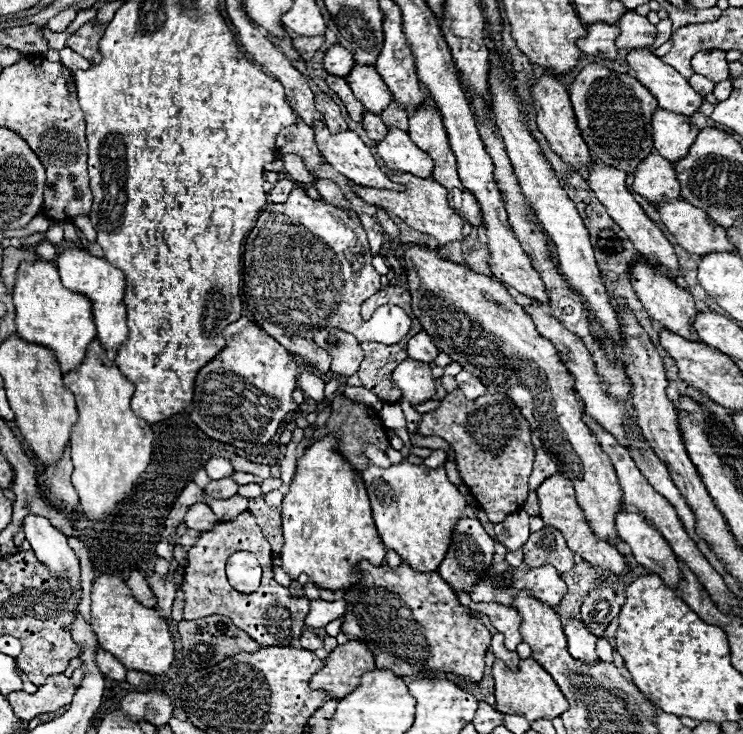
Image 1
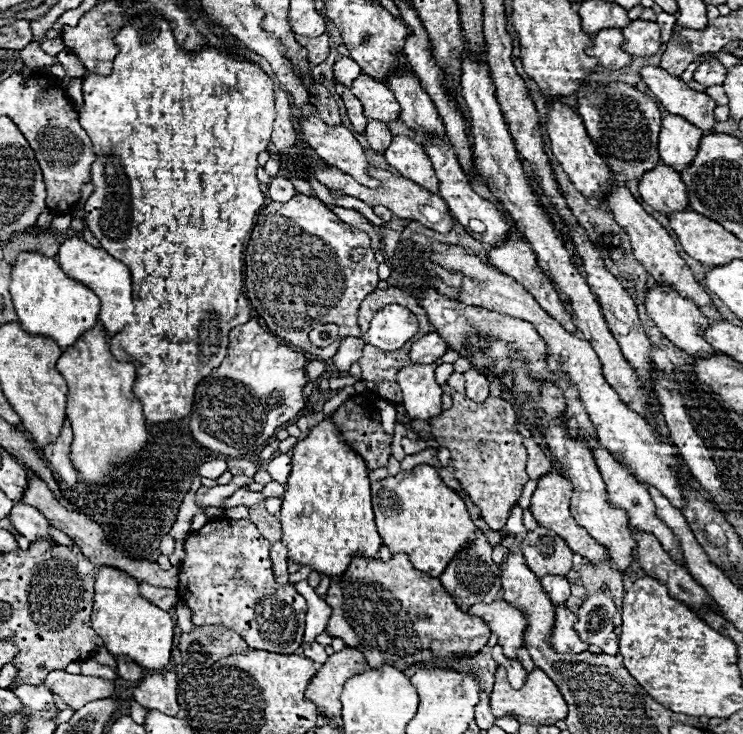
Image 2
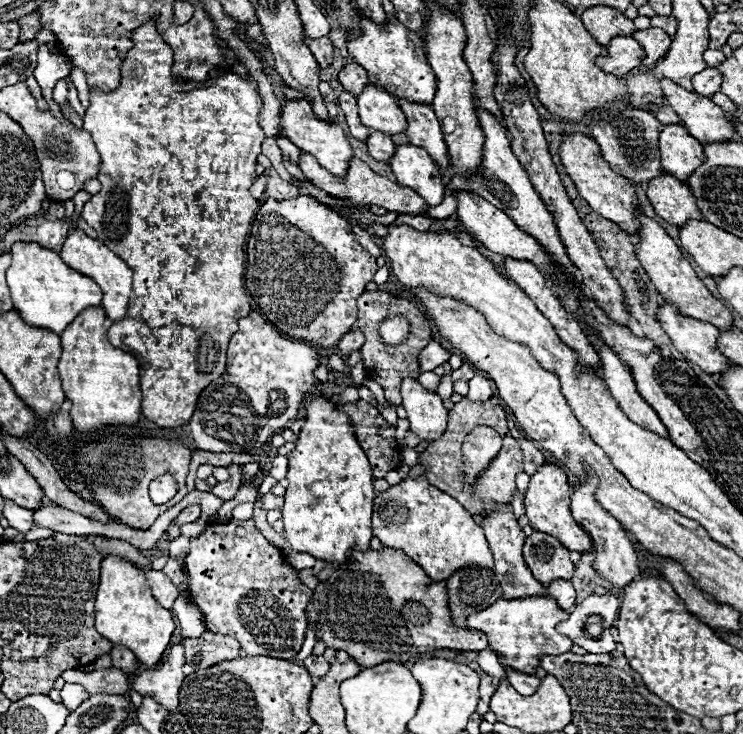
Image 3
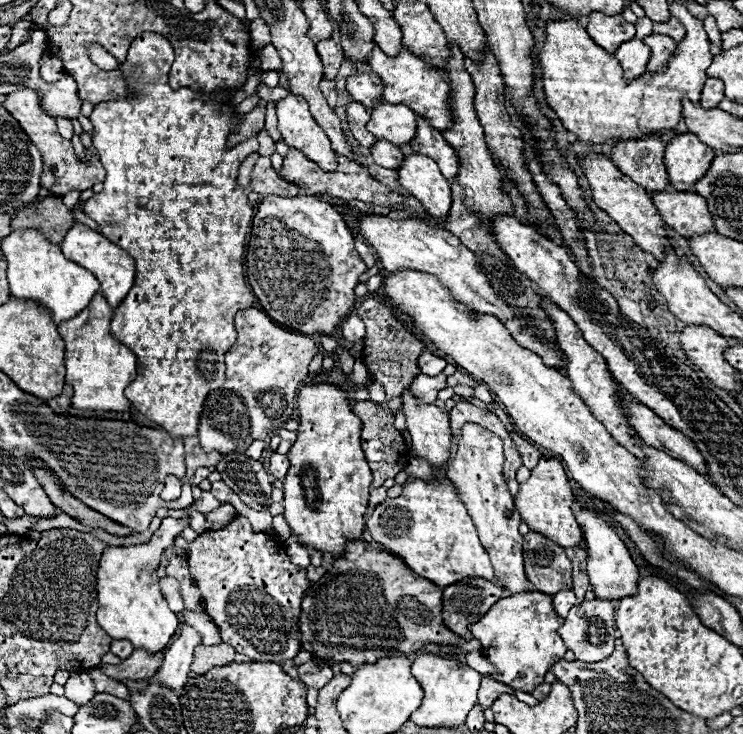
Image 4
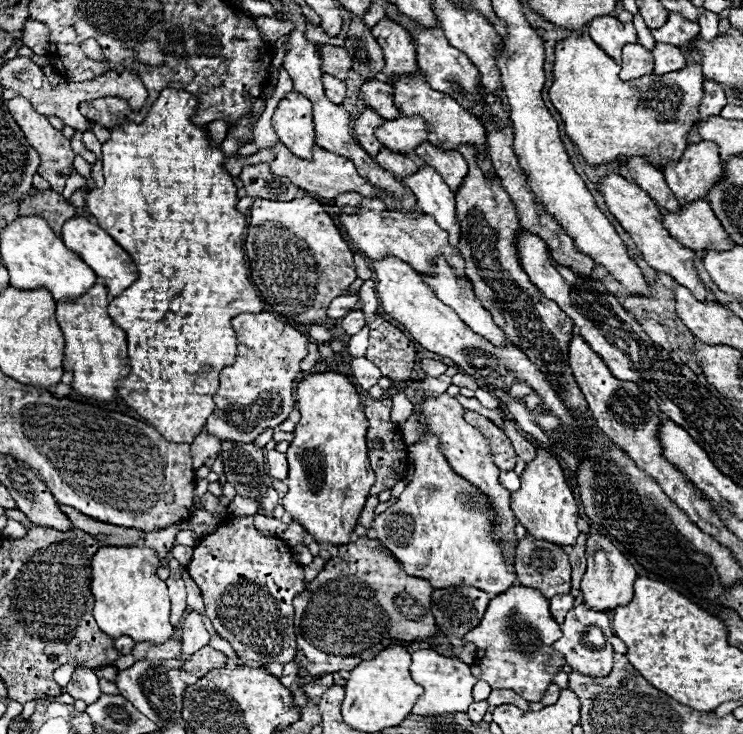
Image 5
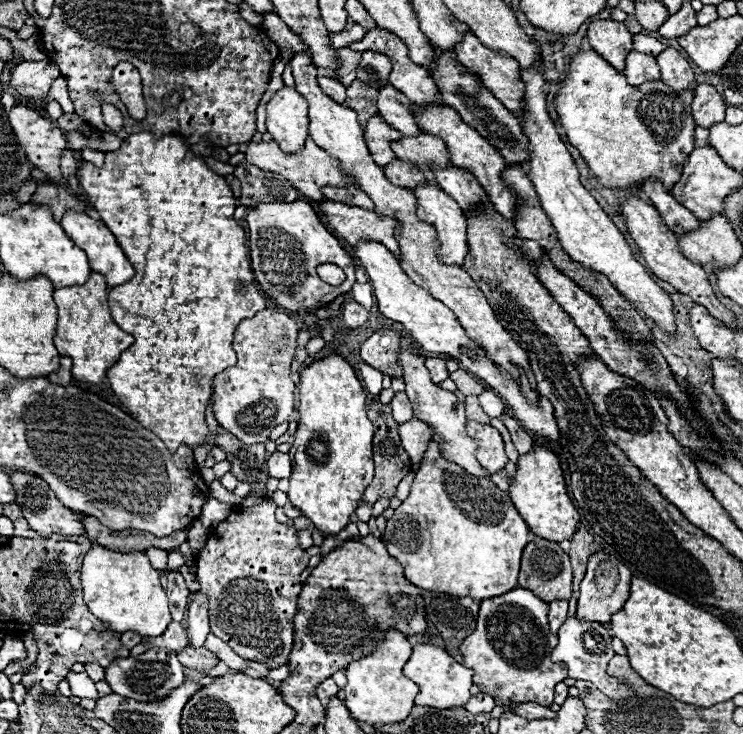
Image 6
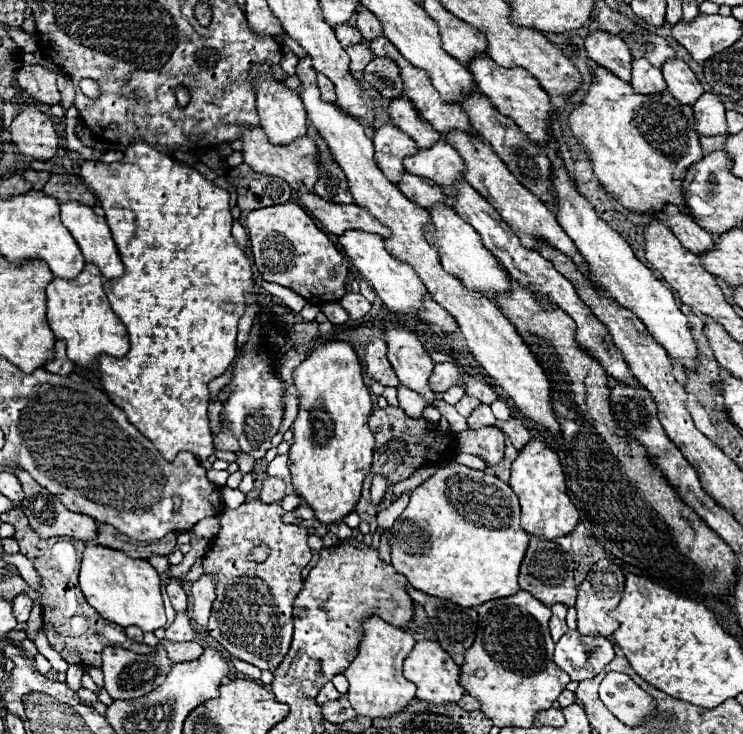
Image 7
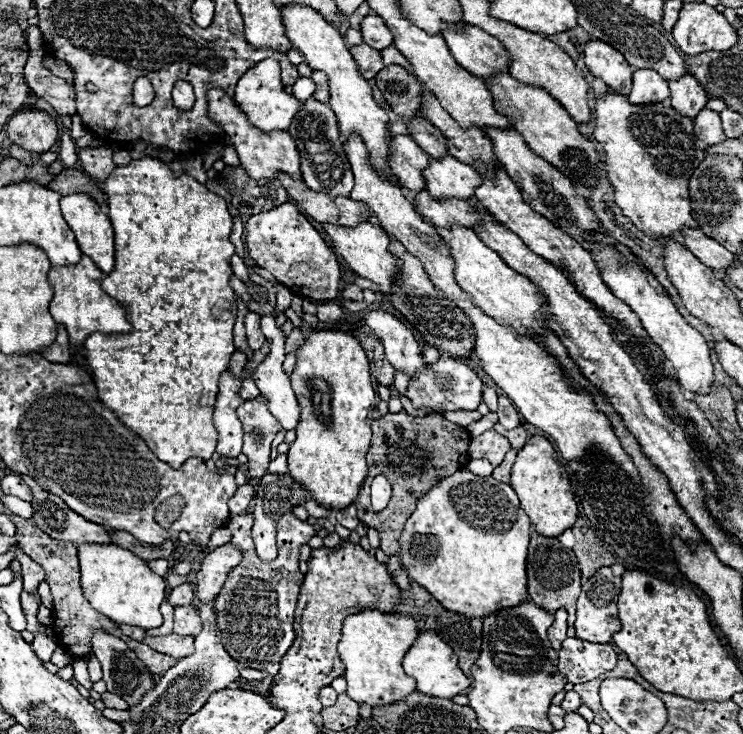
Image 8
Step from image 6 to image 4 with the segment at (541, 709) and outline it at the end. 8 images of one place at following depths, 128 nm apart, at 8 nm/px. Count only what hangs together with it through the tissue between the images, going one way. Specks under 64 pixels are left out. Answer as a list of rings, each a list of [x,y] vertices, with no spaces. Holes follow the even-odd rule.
[[[482,678],[480,690],[478,690],[478,704],[482,708],[490,708],[492,702],[498,700],[502,694],[514,696],[514,690],[510,690],[510,686],[502,686],[500,682],[494,682],[492,678]]]

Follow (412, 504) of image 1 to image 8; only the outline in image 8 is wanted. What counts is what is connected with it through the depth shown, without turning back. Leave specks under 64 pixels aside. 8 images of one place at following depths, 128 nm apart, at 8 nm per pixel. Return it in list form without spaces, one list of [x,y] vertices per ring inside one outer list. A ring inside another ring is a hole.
[[[462,470],[450,478],[444,478],[438,482],[438,486],[420,498],[414,514],[406,520],[402,530],[400,560],[408,576],[424,586],[446,610],[466,618],[484,618],[530,600],[526,584],[528,540],[530,520],[520,508],[516,492],[492,476],[478,478],[472,472]]]

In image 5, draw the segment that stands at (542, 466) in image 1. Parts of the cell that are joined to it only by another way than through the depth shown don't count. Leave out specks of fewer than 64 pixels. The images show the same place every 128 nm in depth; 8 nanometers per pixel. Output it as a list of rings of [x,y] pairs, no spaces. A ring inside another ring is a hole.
[[[506,418],[506,434],[508,434],[508,438],[512,440],[512,446],[514,446],[516,454],[518,454],[524,462],[530,462],[530,460],[536,458],[536,446],[534,446],[532,442],[528,442],[528,440],[522,436],[522,432],[516,428],[516,424],[514,424],[512,420],[508,420],[508,418]]]

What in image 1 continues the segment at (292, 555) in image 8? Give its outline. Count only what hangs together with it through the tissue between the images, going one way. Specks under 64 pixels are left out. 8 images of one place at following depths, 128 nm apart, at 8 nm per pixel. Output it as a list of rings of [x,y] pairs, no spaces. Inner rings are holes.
[[[242,512],[230,522],[220,522],[212,530],[200,532],[196,544],[188,550],[188,564],[182,582],[184,590],[184,618],[196,620],[212,614],[228,616],[240,630],[244,630],[260,646],[292,646],[304,632],[304,618],[308,614],[308,598],[292,598],[290,590],[276,584],[272,578],[272,550],[268,540],[262,536],[252,514]],[[234,552],[252,552],[264,570],[262,584],[252,594],[236,592],[224,572],[226,560]]]

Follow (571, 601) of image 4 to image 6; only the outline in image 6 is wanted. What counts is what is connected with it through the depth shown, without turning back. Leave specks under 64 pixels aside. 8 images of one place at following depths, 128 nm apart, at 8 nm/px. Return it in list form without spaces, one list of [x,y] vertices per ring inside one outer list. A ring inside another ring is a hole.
[[[566,600],[550,602],[550,614],[548,614],[548,618],[550,618],[550,630],[554,634],[558,634],[558,628],[566,620],[566,612],[568,612],[568,602]]]

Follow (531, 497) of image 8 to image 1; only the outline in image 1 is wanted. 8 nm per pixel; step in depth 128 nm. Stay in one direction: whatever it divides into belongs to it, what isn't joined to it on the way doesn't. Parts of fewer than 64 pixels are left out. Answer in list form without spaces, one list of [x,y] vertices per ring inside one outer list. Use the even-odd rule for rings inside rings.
[[[554,474],[554,476],[546,478],[546,482],[542,482],[536,492],[538,492],[538,504],[540,504],[540,518],[544,520],[546,526],[552,526],[566,536],[566,542],[568,542],[568,546],[574,554],[582,556],[582,560],[590,562],[592,566],[598,566],[598,568],[602,568],[606,572],[612,572],[612,574],[620,574],[626,568],[624,558],[620,556],[620,552],[612,544],[594,538],[592,528],[588,526],[588,522],[582,516],[580,506],[576,504],[574,486],[572,486],[570,480],[566,480],[560,474]]]

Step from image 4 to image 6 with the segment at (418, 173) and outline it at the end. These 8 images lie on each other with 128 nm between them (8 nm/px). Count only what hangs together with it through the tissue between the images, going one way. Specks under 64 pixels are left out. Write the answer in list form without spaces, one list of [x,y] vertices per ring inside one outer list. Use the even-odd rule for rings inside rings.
[[[420,186],[414,190],[418,198],[418,218],[426,224],[432,224],[436,230],[436,242],[438,242],[438,258],[444,264],[454,264],[454,266],[464,266],[464,260],[468,256],[468,240],[466,240],[466,216],[458,208],[458,204],[440,188],[436,186]]]

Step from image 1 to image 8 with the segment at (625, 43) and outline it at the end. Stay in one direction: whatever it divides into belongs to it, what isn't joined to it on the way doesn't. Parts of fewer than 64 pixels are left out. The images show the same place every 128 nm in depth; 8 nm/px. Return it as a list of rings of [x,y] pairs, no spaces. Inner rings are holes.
[[[688,74],[680,80],[670,80],[670,92],[670,106],[688,118],[696,118],[708,102],[702,86]]]

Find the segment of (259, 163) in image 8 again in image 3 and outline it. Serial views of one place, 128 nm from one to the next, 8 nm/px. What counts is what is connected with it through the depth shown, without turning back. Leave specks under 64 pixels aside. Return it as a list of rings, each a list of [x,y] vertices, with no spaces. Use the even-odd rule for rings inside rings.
[[[300,154],[300,160],[298,160],[298,168],[302,170],[302,174],[314,182],[318,188],[326,190],[330,196],[334,198],[344,198],[344,200],[350,200],[352,204],[378,204],[378,206],[384,206],[386,210],[394,210],[394,212],[400,212],[400,214],[422,214],[428,206],[426,202],[422,202],[422,198],[418,198],[418,194],[414,194],[414,190],[406,190],[404,186],[398,186],[394,184],[392,180],[384,178],[384,176],[378,176],[374,174],[366,162],[358,160],[358,158],[352,158],[350,160],[350,168],[348,168],[348,174],[344,178],[338,178],[334,174],[330,174],[328,170],[322,170],[322,166],[318,166],[316,158],[310,156],[310,154]]]

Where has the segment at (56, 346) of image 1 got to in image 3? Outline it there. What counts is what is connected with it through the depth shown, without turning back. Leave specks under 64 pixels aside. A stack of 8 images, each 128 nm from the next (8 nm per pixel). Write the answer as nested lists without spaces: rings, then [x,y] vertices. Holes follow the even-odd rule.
[[[14,242],[10,248],[10,256],[12,256],[12,264],[6,270],[6,278],[12,290],[14,308],[30,326],[40,326],[56,334],[62,334],[66,326],[82,310],[100,306],[102,302],[100,286],[92,278],[64,264],[58,252],[42,248],[36,242]]]

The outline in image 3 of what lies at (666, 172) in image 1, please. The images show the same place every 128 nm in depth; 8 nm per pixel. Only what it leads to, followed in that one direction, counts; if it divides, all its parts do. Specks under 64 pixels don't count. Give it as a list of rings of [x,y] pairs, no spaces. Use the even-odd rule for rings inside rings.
[[[662,174],[656,180],[650,180],[646,194],[656,214],[672,226],[680,228],[690,220],[704,220],[690,188],[670,174]]]

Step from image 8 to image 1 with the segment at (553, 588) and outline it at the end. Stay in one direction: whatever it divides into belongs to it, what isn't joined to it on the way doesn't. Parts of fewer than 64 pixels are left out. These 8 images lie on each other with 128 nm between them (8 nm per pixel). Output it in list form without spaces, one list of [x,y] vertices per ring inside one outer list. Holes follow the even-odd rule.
[[[544,526],[542,530],[530,534],[528,542],[522,546],[524,562],[530,568],[536,566],[554,566],[560,574],[574,568],[574,552],[566,546],[564,536],[550,526]]]

